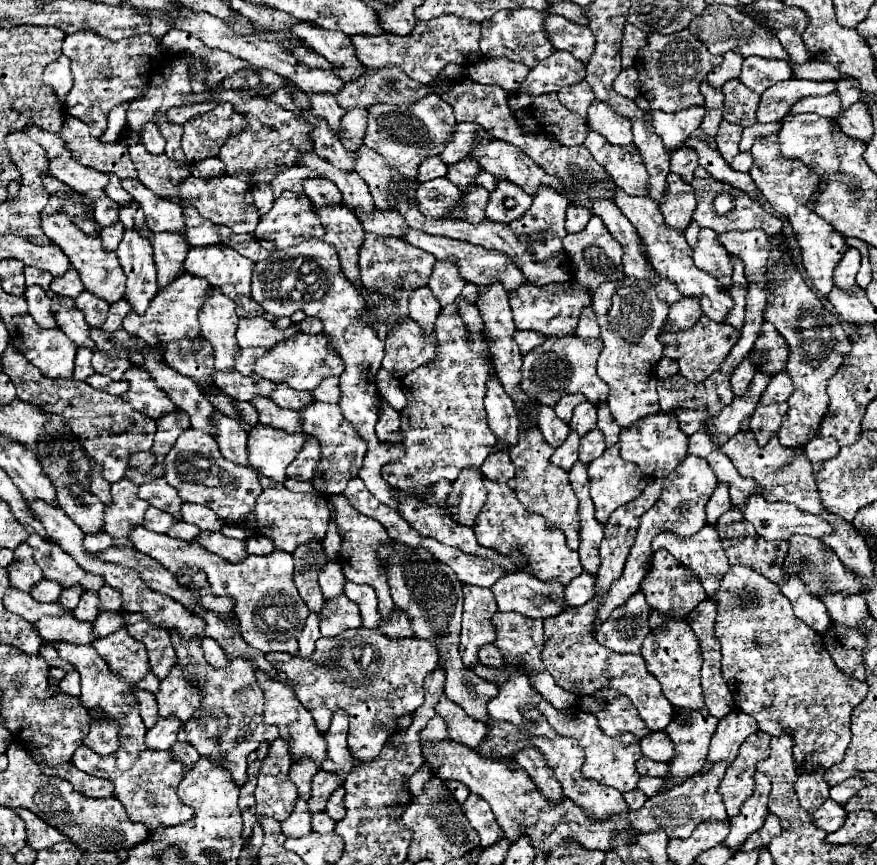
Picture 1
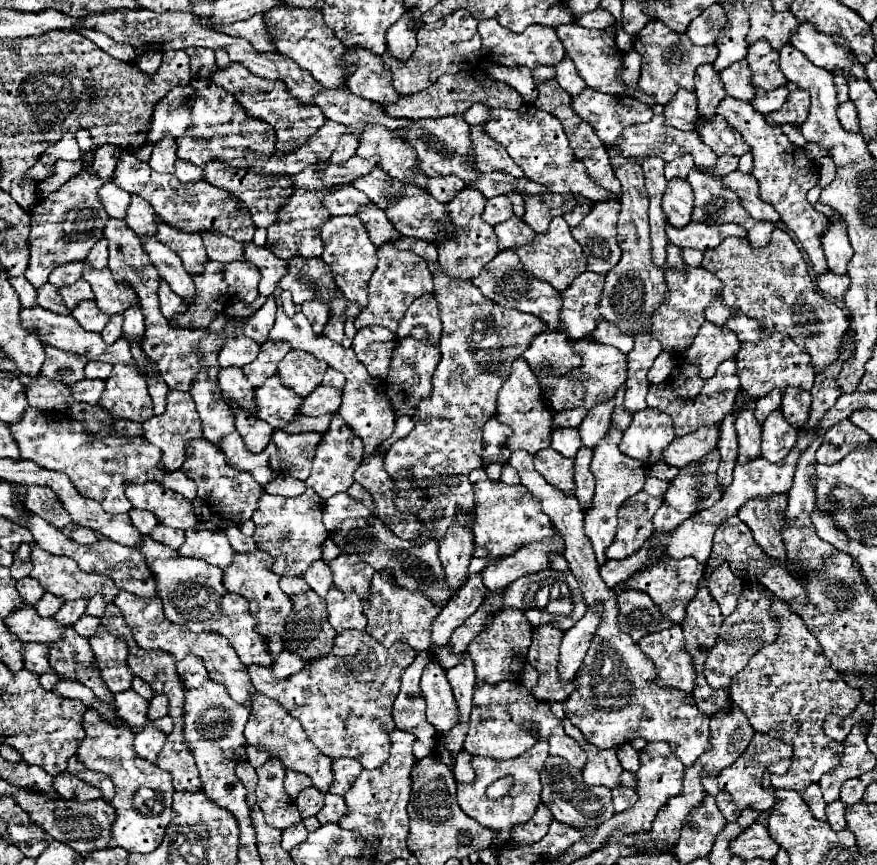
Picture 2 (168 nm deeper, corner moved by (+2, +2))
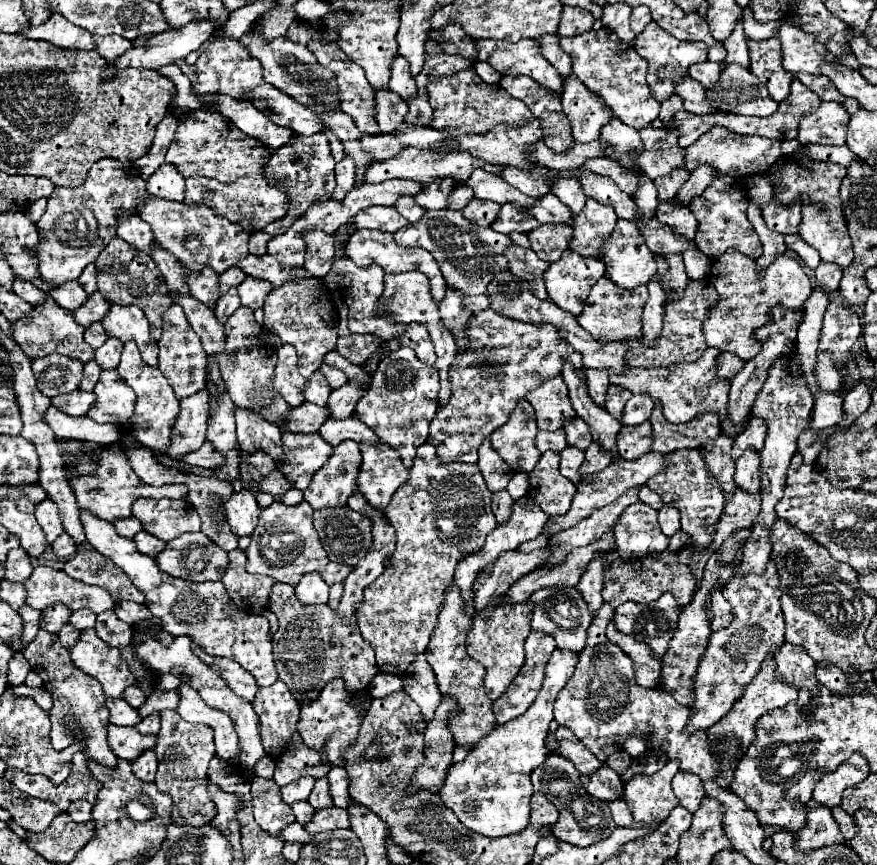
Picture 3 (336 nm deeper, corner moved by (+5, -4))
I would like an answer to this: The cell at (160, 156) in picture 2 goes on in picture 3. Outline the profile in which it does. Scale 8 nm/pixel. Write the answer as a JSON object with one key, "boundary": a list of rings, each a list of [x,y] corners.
{"boundary":[[[162,164],[148,180],[146,180],[146,192],[156,198],[164,200],[176,200],[184,202],[184,176],[172,166],[172,164]]]}

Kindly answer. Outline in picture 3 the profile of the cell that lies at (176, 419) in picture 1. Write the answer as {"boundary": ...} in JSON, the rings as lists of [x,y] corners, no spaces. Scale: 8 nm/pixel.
{"boundary":[[[208,390],[196,392],[194,396],[180,400],[180,416],[174,426],[174,440],[168,448],[170,458],[184,456],[184,452],[192,452],[200,448],[206,440],[206,420],[210,412],[210,394]]]}

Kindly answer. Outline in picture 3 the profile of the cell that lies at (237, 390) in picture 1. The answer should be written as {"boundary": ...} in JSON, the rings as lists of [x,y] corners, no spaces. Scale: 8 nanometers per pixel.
{"boundary":[[[304,402],[298,408],[290,410],[290,416],[288,416],[288,422],[286,422],[284,430],[288,430],[288,432],[302,432],[302,434],[318,432],[318,428],[328,418],[330,418],[330,410],[326,406],[320,408],[316,404]]]}

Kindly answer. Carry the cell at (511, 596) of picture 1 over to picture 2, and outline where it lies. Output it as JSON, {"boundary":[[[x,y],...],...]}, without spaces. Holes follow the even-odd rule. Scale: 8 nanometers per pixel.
{"boundary":[[[549,568],[541,570],[541,572],[535,572],[535,574],[525,574],[523,578],[517,578],[513,584],[503,588],[501,596],[503,596],[503,608],[511,608],[513,606],[513,608],[521,610],[533,626],[539,626],[539,624],[545,624],[545,622],[553,622],[553,626],[561,626],[561,630],[569,630],[587,610],[587,604],[585,604],[585,600],[581,596],[581,590],[579,590],[579,582],[571,574],[557,574],[555,570],[549,570]],[[555,584],[559,584],[559,586],[565,584],[567,590],[569,590],[569,594],[567,594],[567,598],[571,600],[571,614],[569,616],[565,616],[565,614],[549,614],[547,608],[545,608],[547,602],[549,602],[549,596],[551,596],[551,588]]]}

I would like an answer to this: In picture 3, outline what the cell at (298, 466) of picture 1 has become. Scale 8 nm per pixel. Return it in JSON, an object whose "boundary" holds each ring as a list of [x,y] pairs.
{"boundary":[[[284,432],[284,458],[282,474],[298,490],[304,490],[312,476],[328,462],[334,448],[320,434],[296,434]]]}

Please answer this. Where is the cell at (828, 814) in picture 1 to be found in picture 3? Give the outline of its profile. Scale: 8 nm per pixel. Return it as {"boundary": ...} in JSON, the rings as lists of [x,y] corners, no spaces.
{"boundary":[[[840,806],[832,808],[832,816],[834,816],[834,820],[838,822],[838,826],[840,826],[840,830],[842,830],[844,838],[846,838],[846,840],[852,840],[852,838],[856,836],[856,832],[858,832],[858,828],[856,828],[856,824],[854,824],[852,816],[848,816],[846,812],[842,812],[842,808],[840,808]]]}

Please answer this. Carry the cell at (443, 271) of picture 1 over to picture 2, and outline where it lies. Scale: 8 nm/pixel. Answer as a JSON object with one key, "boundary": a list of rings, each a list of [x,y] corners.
{"boundary":[[[423,294],[409,306],[405,318],[401,320],[401,326],[397,330],[399,338],[405,338],[409,330],[417,324],[423,324],[429,330],[429,338],[437,342],[441,336],[441,320],[439,320],[439,304],[433,294]]]}

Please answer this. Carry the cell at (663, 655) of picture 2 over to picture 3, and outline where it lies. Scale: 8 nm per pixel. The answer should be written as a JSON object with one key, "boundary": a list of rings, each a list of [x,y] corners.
{"boundary":[[[606,628],[606,636],[612,644],[620,646],[622,652],[626,652],[632,658],[636,684],[640,684],[644,688],[658,686],[660,660],[654,656],[654,652],[644,642],[636,642],[632,636],[626,636],[622,632],[612,632],[610,634],[610,628]]]}

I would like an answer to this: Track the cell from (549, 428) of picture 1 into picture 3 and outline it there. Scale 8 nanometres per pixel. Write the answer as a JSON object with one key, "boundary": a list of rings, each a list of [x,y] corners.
{"boundary":[[[566,446],[560,452],[560,472],[562,472],[562,476],[566,476],[570,482],[578,484],[582,480],[582,474],[580,474],[582,462],[584,462],[584,452],[578,450],[578,448]]]}

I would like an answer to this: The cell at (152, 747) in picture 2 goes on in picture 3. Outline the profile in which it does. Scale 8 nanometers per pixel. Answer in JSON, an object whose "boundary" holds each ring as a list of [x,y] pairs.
{"boundary":[[[154,750],[144,752],[138,760],[134,760],[132,772],[134,772],[136,778],[140,778],[144,782],[154,782],[154,774],[156,774],[156,756],[154,756]]]}

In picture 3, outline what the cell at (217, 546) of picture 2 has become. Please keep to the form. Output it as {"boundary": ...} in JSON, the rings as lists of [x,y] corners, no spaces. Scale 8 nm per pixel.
{"boundary":[[[196,532],[196,534],[182,534],[166,542],[166,548],[154,560],[158,568],[168,576],[192,580],[192,582],[210,582],[210,580],[222,580],[222,574],[228,564],[228,554],[222,548],[218,548],[208,536]]]}

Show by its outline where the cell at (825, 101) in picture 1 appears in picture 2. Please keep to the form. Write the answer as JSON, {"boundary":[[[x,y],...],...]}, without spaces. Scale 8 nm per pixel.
{"boundary":[[[795,88],[793,94],[789,94],[787,102],[781,106],[781,110],[775,110],[769,114],[769,122],[773,124],[801,124],[805,122],[809,112],[809,96],[808,92]]]}

